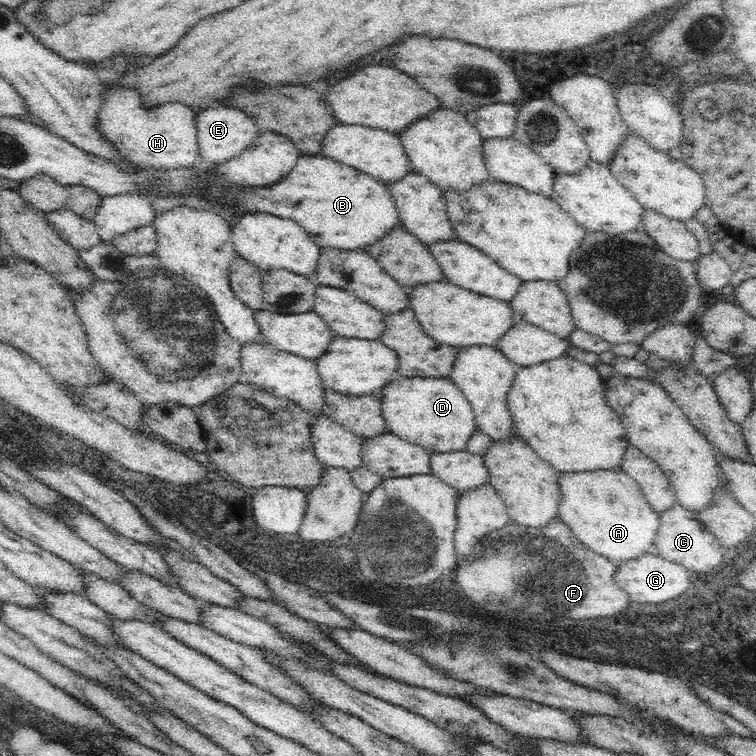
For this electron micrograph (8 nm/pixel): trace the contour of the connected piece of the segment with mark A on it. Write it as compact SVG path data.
M624 471L560 472L558 483L559 519L570 526L576 538L588 550L617 565L654 552L660 515L647 503L638 483Z

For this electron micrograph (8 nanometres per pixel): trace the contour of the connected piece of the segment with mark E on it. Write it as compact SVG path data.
M210 108L206 112L200 112L196 118L196 130L200 156L195 168L202 171L238 156L246 148L250 148L260 134L255 121L243 110L236 108Z

